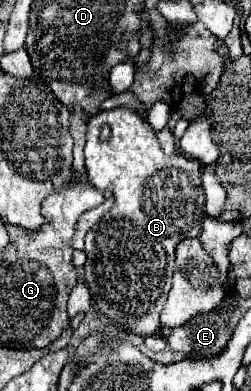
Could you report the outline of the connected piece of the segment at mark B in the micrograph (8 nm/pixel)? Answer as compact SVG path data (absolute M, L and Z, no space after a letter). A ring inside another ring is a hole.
M115 107L111 111L95 113L87 123L85 167L91 183L97 189L109 189L115 197L113 207L85 237L85 285L95 297L95 307L111 323L121 325L135 335L153 335L159 329L159 313L171 289L175 247L187 237L199 237L205 221L205 193L201 187L201 161L165 155L159 147L157 135L141 115L129 107ZM101 127L109 127L109 139L99 139Z

